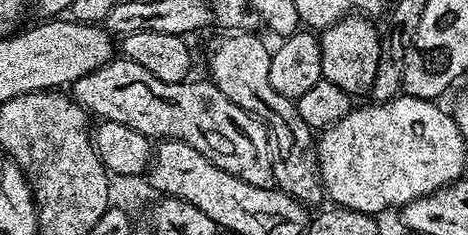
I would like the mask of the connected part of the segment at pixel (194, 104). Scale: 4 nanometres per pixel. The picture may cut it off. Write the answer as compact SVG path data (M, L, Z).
M116 57L71 84L70 94L77 105L97 120L118 121L118 125L130 125L130 129L138 129L143 135L160 135L161 140L181 139L186 145L198 149L202 157L210 157L218 169L226 169L226 173L234 173L234 177L242 177L242 181L250 181L250 185L273 186L268 136L257 126L253 116L234 105L234 101L219 91L215 83L192 82L158 81L158 77L142 69L142 65Z

